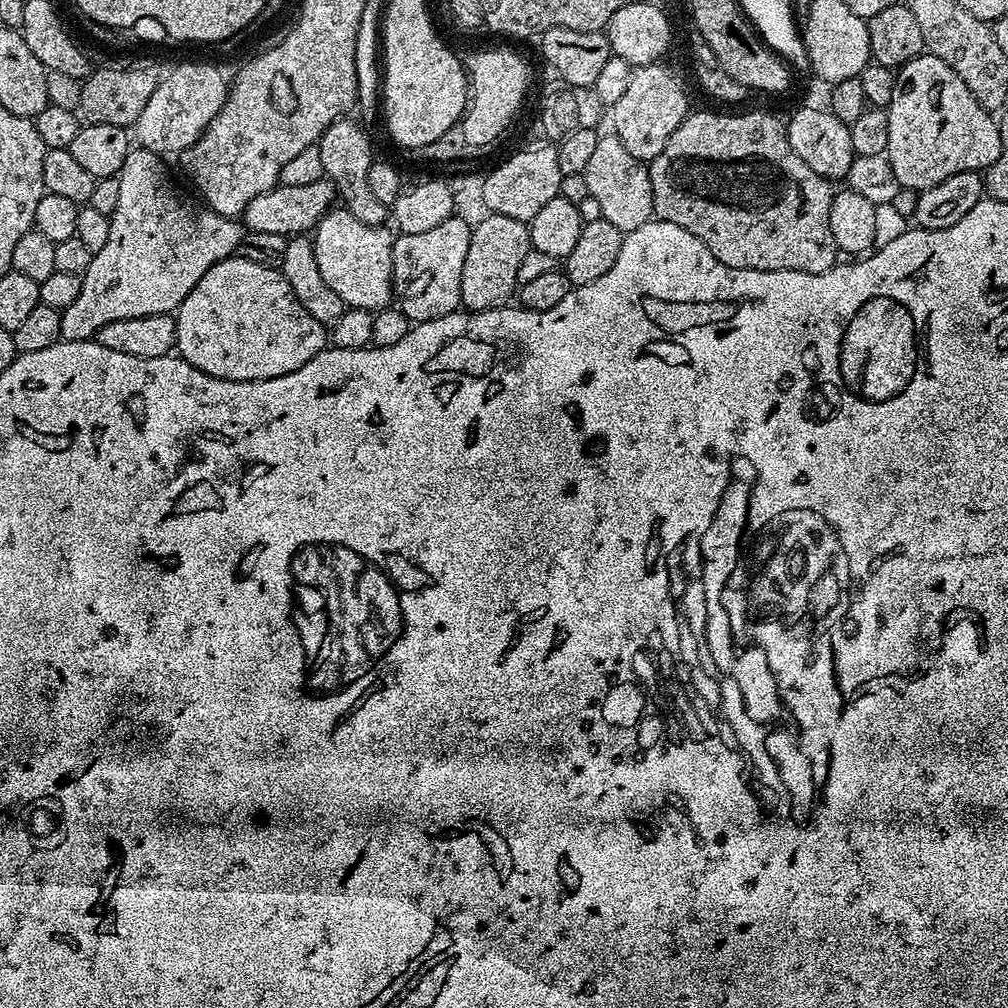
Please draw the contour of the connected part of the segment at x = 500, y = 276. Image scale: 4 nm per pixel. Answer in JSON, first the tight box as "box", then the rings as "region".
{"box":[460,214,532,312],"region":[[[491,214],[485,217],[485,220],[475,221],[470,250],[466,250],[466,262],[462,262],[460,302],[470,312],[505,307],[518,288],[518,266],[522,266],[522,258],[526,258],[526,254],[532,251],[525,221]]]}

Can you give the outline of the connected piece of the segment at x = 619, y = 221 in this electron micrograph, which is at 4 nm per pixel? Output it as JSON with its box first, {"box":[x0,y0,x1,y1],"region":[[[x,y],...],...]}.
{"box":[582,134,653,233],"region":[[[615,134],[600,136],[598,146],[594,146],[594,155],[590,162],[586,162],[586,170],[582,173],[588,194],[597,200],[598,207],[606,222],[618,226],[622,233],[638,230],[647,220],[653,219],[652,211],[652,187],[650,186],[650,174],[648,164],[645,161],[634,158],[626,146]]]}

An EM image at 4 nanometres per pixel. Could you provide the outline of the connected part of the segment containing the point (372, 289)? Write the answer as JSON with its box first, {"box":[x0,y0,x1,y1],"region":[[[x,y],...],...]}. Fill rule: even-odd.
{"box":[311,206,393,313],"region":[[[336,206],[327,212],[320,223],[314,229],[311,237],[314,258],[318,258],[318,270],[322,270],[322,278],[326,286],[338,294],[338,298],[344,300],[350,308],[364,308],[367,312],[377,313],[382,308],[389,307],[393,303],[392,291],[392,242],[393,233],[384,226],[366,226],[364,222],[358,222],[354,214],[350,214],[347,207]]]}

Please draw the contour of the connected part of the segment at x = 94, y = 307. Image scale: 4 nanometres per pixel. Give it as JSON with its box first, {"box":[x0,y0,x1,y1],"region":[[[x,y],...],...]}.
{"box":[66,146,246,340],"region":[[[136,146],[129,151],[126,162],[119,174],[118,210],[114,210],[114,214],[110,218],[110,238],[106,238],[106,246],[102,246],[102,250],[93,252],[90,266],[84,271],[82,277],[78,298],[66,310],[67,339],[91,340],[95,337],[98,330],[102,330],[102,326],[106,326],[106,322],[118,322],[118,318],[142,318],[150,314],[173,313],[176,309],[179,309],[180,304],[185,300],[186,294],[197,285],[206,270],[212,268],[218,261],[228,259],[242,244],[246,236],[246,230],[237,219],[219,215],[206,206],[200,204],[196,206],[180,198],[170,182],[168,168],[164,165],[164,160],[165,157],[161,153],[151,152],[148,148]]]}

